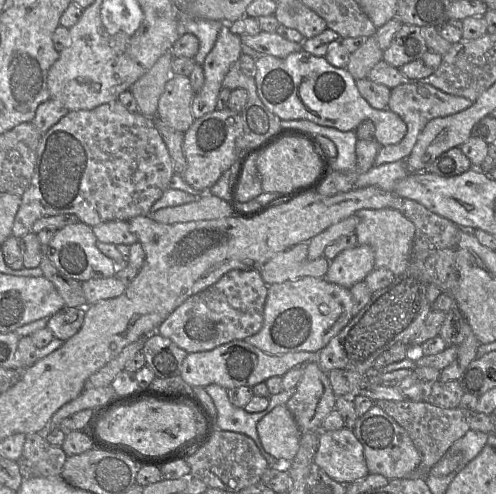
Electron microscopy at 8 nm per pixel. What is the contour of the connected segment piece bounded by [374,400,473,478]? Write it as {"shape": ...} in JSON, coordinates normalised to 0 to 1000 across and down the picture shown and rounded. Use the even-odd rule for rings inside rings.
{"shape":[[[764,810],[754,814],[819,870],[847,919],[847,939],[833,966],[823,968],[857,966],[865,949],[897,921],[913,897],[948,870],[948,842],[954,836],[929,824],[889,826],[863,814],[833,814],[827,810]]]}

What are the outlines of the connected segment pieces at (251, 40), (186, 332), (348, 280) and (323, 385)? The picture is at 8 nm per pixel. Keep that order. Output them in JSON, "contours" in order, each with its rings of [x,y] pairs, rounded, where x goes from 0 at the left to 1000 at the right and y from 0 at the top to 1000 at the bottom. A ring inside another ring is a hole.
{"contours":[[[[524,65],[514,73],[484,73],[490,91],[496,91],[526,113],[575,117],[581,111],[609,103],[609,87],[573,79],[558,65]]],[[[466,547],[435,573],[379,601],[317,664],[377,715],[419,711],[470,688],[494,688],[524,670],[540,577],[522,547]]],[[[722,494],[714,502],[692,506],[665,528],[653,565],[706,585],[714,575],[734,569],[754,543],[752,504]]],[[[637,731],[611,739],[609,763],[595,796],[575,818],[591,840],[607,879],[649,874],[657,842],[675,828],[677,802],[667,785],[661,757]]]]}

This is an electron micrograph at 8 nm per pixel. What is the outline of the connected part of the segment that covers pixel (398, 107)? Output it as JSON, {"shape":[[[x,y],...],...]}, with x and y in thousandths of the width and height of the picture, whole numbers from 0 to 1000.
{"shape":[[[806,170],[788,180],[780,219],[817,247],[821,267],[804,289],[770,296],[756,320],[754,334],[817,324],[829,310],[843,273],[869,241],[919,231],[952,211],[954,206],[942,198],[897,188],[865,170]]]}

